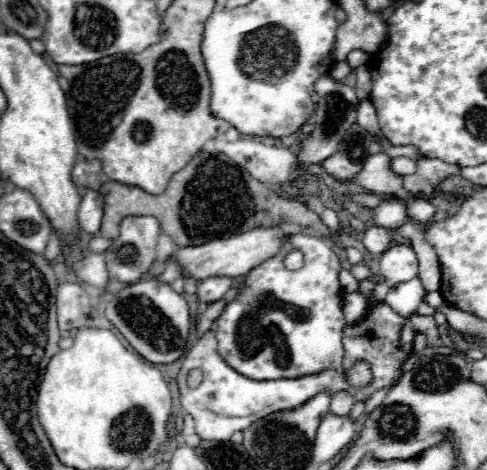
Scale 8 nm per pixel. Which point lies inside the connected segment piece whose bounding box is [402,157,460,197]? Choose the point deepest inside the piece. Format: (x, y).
(429, 173)

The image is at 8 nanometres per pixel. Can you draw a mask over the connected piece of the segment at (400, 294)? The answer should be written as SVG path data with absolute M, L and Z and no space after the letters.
M416 277L412 281L408 281L408 283L398 283L398 285L390 287L390 291L388 291L384 301L396 313L406 317L406 315L410 315L410 313L414 313L418 309L418 305L424 301L424 295L426 295L426 291L424 291L420 279Z

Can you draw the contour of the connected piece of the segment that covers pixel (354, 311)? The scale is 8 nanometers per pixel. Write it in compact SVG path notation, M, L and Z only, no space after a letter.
M346 293L344 295L344 317L346 323L358 323L366 315L368 309L368 299L362 293Z

